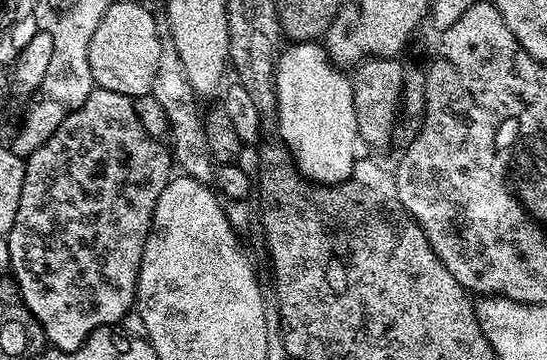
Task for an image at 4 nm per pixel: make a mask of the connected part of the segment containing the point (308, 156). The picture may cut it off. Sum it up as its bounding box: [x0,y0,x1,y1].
[275,43,361,184]

